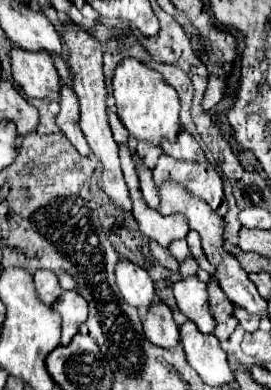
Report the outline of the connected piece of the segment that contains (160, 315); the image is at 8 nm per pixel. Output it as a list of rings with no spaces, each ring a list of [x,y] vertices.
[[[154,301],[148,307],[142,325],[144,325],[144,335],[154,345],[168,349],[174,349],[178,345],[178,325],[174,323],[172,311],[164,301]]]

